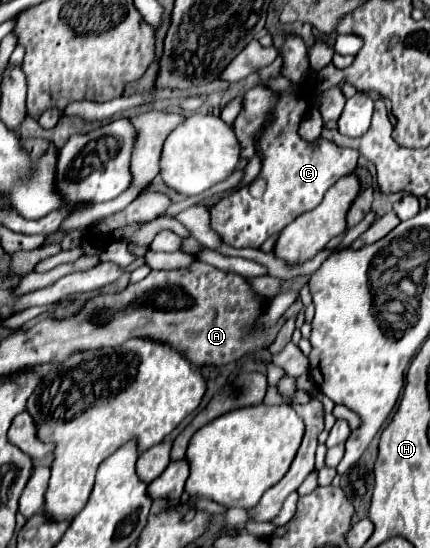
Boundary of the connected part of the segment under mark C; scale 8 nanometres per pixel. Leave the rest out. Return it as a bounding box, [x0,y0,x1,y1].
[210,93,358,249]

